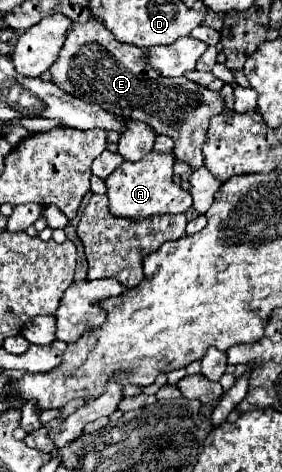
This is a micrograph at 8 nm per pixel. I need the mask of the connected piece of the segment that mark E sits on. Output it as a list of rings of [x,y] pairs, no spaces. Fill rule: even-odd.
[[[91,17],[85,23],[75,21],[69,27],[67,41],[51,65],[53,83],[63,91],[97,103],[105,111],[123,119],[135,119],[147,123],[155,133],[167,135],[175,141],[175,157],[199,169],[205,161],[203,145],[209,127],[209,119],[225,109],[225,101],[219,91],[209,91],[185,77],[165,79],[155,73],[143,59],[143,51],[129,43],[113,39],[113,33],[97,19]]]

